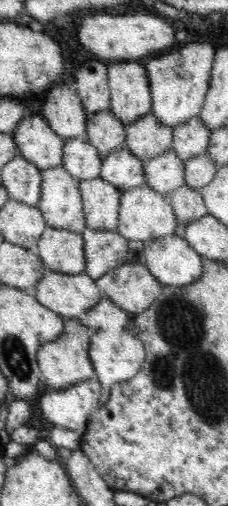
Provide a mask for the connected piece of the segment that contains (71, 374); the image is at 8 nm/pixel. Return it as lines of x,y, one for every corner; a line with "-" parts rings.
64,319
63,331
53,341
47,342
38,348
37,363
40,376
46,382
49,390
65,389
73,384
95,377
95,370
89,357
91,331
79,320

